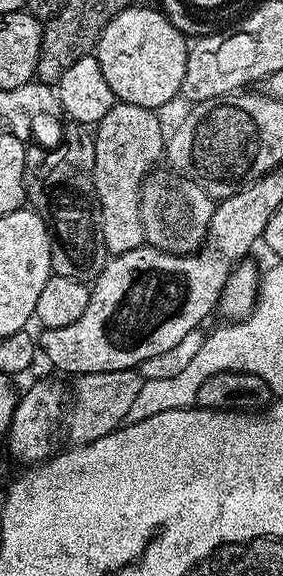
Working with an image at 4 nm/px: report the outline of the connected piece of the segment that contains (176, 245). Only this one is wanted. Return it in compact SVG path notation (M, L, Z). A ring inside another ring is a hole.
M147 181L142 188L140 214L144 224L145 245L155 246L170 254L187 254L201 247L207 237L214 215L215 199L201 190L197 181L153 182Z

